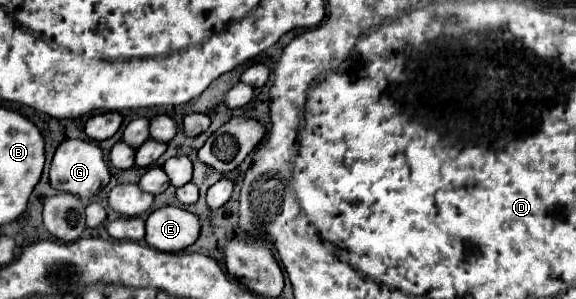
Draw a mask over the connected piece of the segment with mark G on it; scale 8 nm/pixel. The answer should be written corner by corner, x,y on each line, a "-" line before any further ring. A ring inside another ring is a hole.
64,140
50,164
50,186
60,192
74,194
78,198
92,198
100,188
104,188
110,180
108,166
104,162
102,150
90,140

